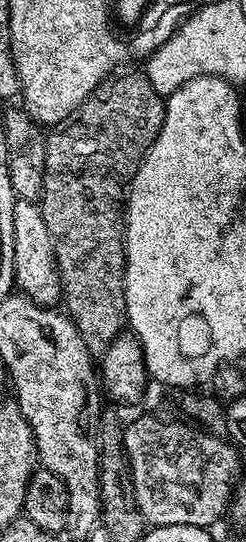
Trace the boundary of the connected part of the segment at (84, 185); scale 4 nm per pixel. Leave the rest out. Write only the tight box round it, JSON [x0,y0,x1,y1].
[39,73,165,356]

